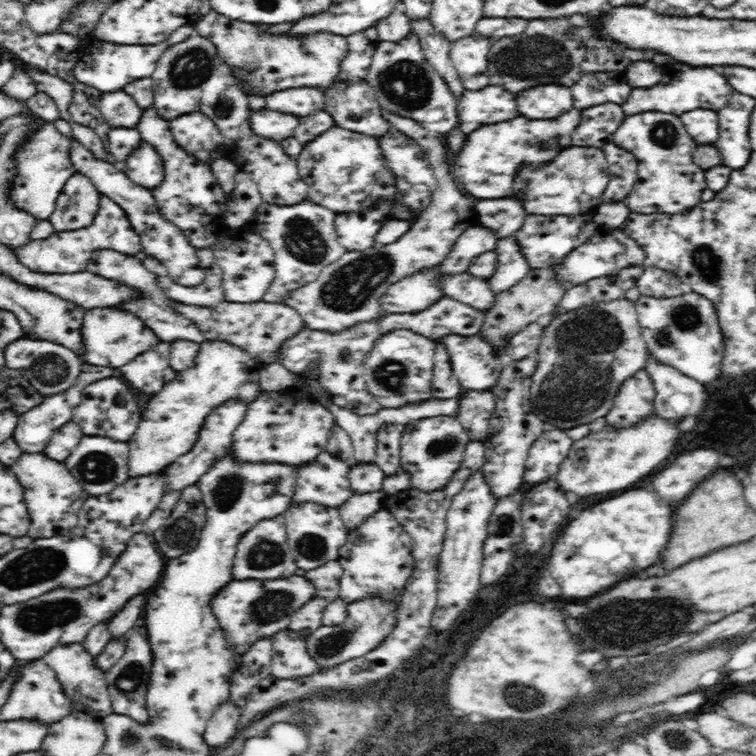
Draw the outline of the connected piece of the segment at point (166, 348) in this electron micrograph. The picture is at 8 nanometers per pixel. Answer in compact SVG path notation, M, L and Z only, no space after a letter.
M160 342L148 352L134 358L128 366L122 366L118 370L140 392L156 394L164 386L162 374L168 368L168 352L170 352L170 344Z

